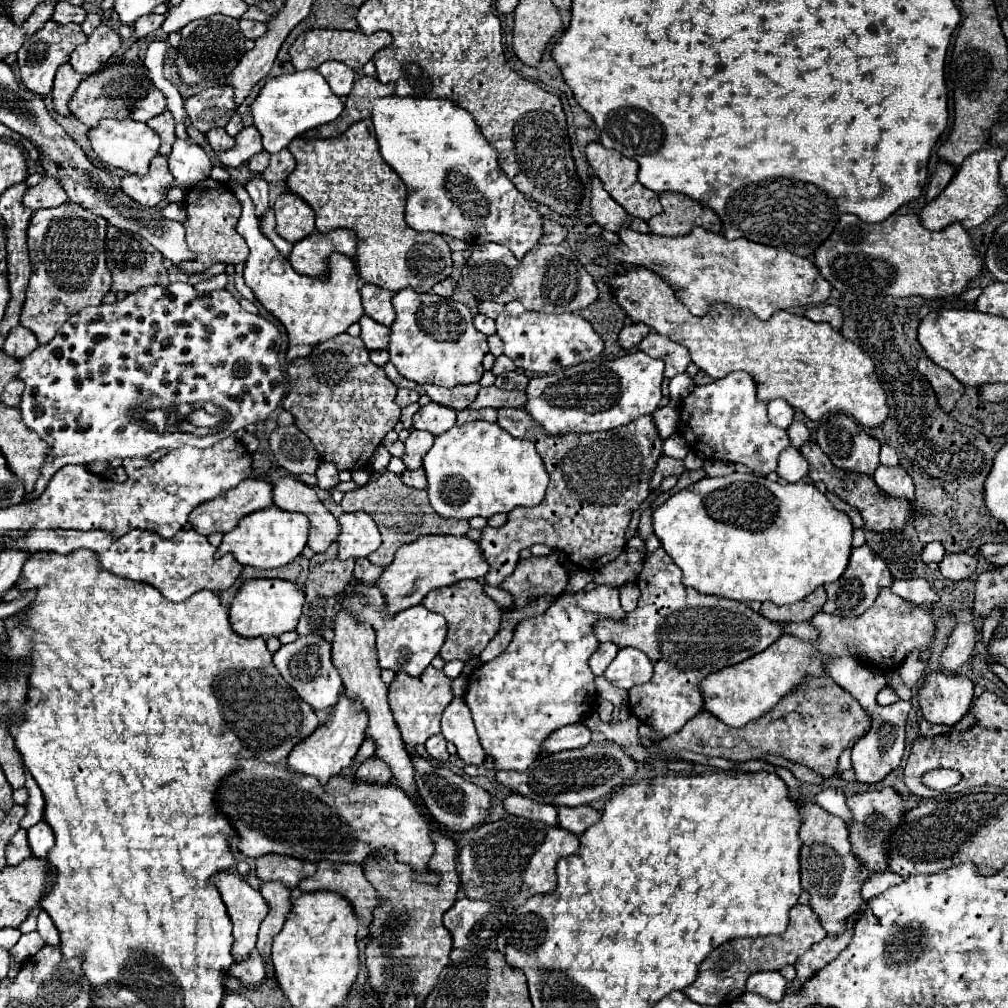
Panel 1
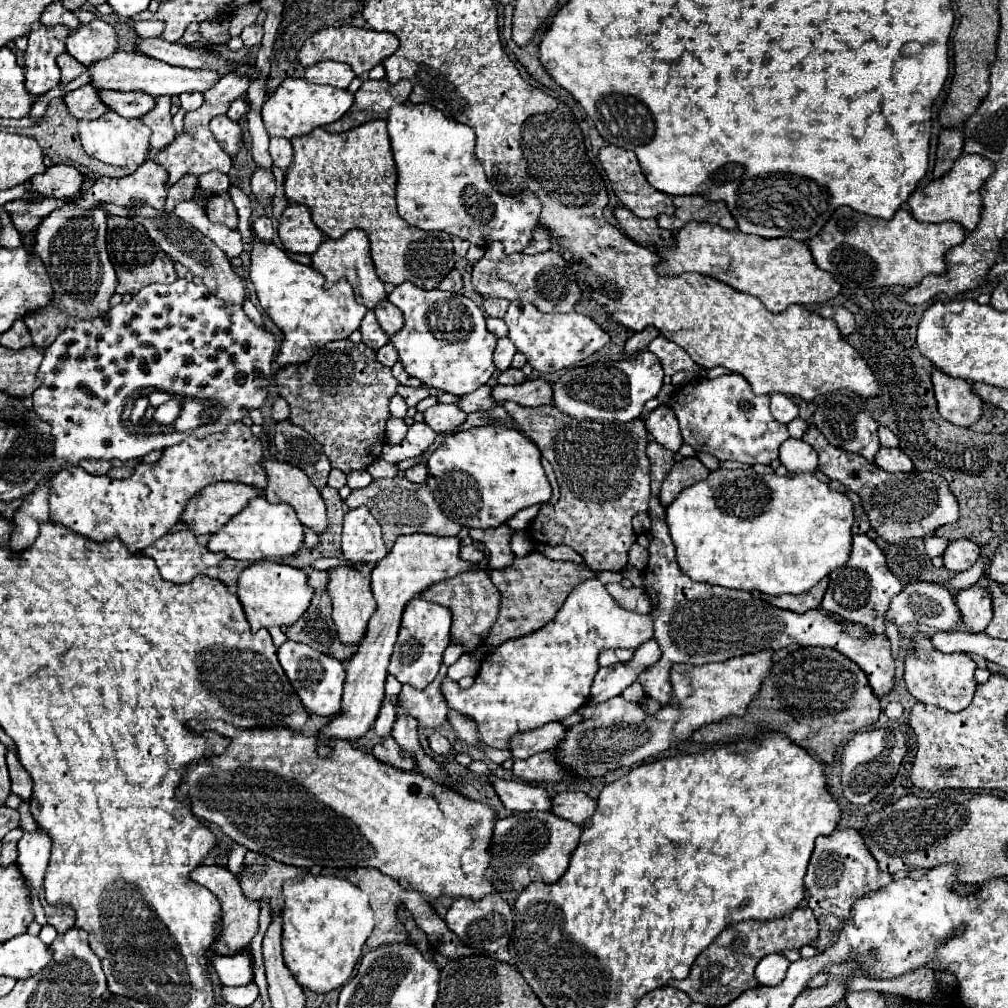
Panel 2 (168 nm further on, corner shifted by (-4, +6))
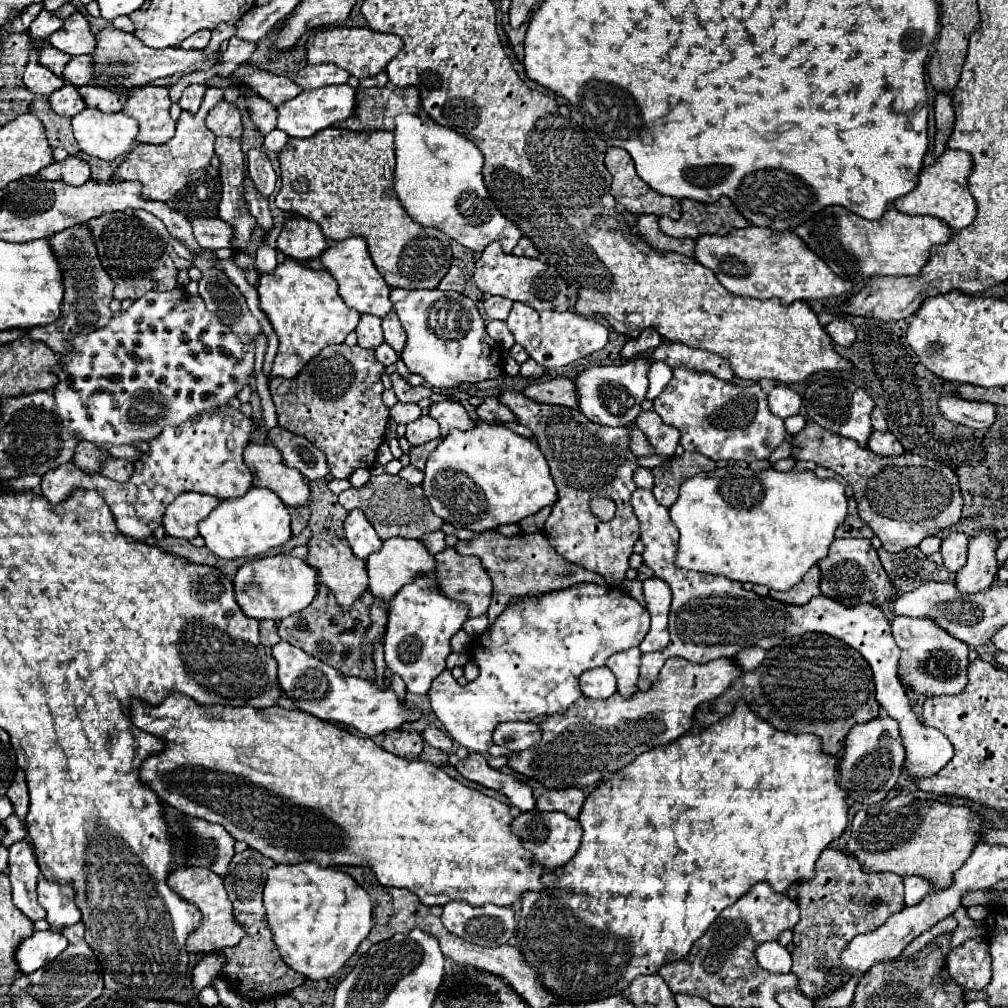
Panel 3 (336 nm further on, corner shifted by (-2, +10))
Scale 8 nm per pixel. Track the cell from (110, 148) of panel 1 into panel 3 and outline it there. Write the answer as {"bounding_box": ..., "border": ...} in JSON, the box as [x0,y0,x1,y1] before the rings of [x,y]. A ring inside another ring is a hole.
{"bounding_box":[72,107,138,161],"border":[[[86,107],[72,117],[72,131],[84,153],[114,161],[132,149],[138,125],[124,113],[102,113]]]}

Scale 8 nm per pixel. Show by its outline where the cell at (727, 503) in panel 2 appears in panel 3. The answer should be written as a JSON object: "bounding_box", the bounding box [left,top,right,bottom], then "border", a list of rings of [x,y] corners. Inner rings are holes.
{"bounding_box":[670,467,846,591],"border":[[[726,467],[698,473],[680,485],[670,517],[680,531],[676,565],[786,591],[828,555],[834,531],[846,517],[844,485],[818,479],[814,471],[752,471]]]}

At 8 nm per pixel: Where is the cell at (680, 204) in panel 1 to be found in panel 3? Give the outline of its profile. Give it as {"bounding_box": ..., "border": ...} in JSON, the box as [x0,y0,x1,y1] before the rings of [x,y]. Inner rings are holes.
{"bounding_box":[660,197,750,239],"border":[[[720,197],[718,203],[706,205],[690,199],[682,201],[682,217],[678,221],[670,217],[660,217],[660,229],[670,237],[690,237],[698,239],[706,233],[728,235],[732,229],[744,229],[750,223],[732,205],[728,197]]]}

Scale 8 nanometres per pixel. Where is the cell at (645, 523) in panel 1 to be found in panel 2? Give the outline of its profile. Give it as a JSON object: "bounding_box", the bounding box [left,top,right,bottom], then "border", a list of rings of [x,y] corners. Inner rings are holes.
{"bounding_box":[648,441,676,499],"border":[[[656,441],[648,443],[648,457],[652,461],[652,495],[658,499],[660,485],[676,461],[674,461],[674,453],[670,453],[666,447],[658,445]]]}

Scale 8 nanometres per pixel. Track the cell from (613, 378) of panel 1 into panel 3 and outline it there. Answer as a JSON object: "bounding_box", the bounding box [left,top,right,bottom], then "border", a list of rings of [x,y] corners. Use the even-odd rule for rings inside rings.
{"bounding_box":[576,357,650,427],"border":[[[638,357],[634,361],[628,361],[618,367],[590,367],[584,373],[576,377],[576,389],[580,397],[580,411],[598,425],[610,425],[610,427],[628,427],[634,423],[638,413],[642,411],[640,403],[646,397],[648,391],[648,373],[650,361]]]}

